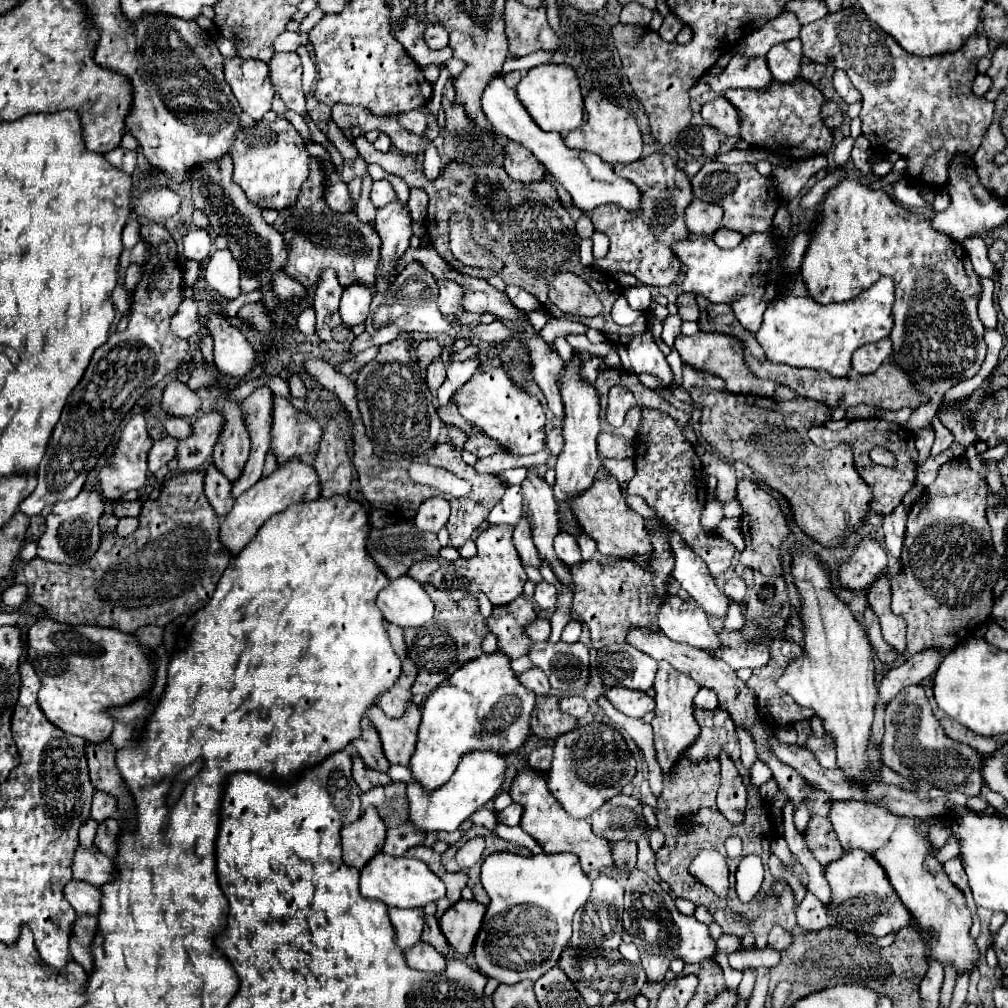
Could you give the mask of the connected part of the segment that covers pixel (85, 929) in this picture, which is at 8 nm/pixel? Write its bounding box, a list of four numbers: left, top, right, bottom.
[71,914,95,972]

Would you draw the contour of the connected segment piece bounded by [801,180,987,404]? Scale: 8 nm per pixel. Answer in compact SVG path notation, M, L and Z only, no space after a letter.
M845 180L837 188L833 188L823 202L821 224L817 224L813 240L805 252L801 278L809 290L809 296L817 304L825 306L831 302L855 298L881 276L893 278L901 288L911 288L907 296L895 296L893 302L893 330L889 334L889 340L893 342L891 360L909 374L911 384L919 394L925 394L929 400L933 400L933 404L939 404L943 394L951 386L973 378L985 360L985 328L977 316L977 302L983 292L979 276L975 274L965 248L949 236L931 230L929 218L925 214L905 210L903 206L895 204L885 192L873 192L863 184Z

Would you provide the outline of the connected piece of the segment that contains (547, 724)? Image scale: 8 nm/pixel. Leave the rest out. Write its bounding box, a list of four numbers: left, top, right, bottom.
[531,708,575,740]

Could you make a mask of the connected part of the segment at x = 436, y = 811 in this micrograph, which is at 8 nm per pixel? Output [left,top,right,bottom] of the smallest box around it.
[389,750,507,832]

